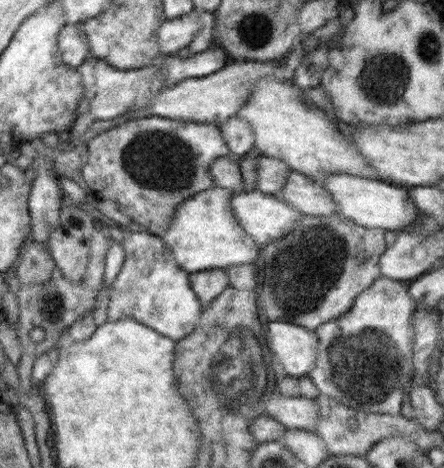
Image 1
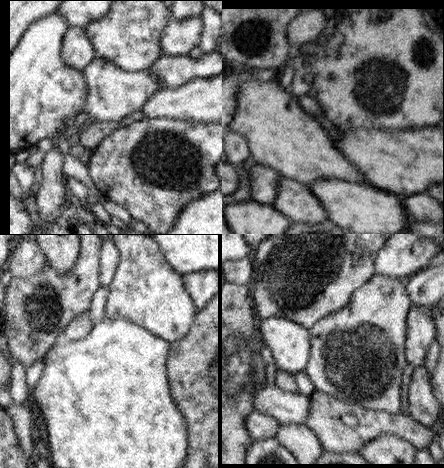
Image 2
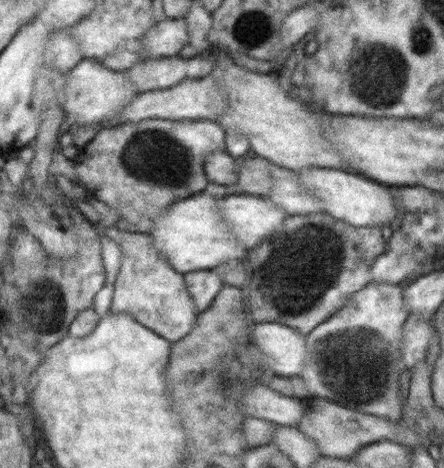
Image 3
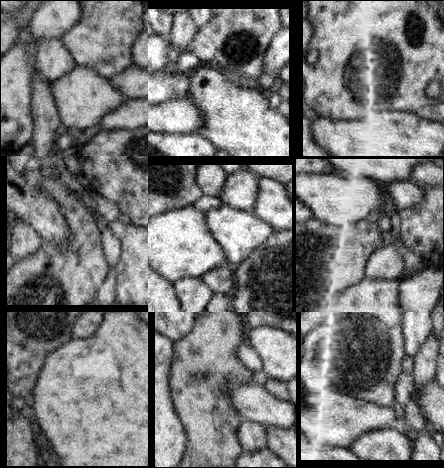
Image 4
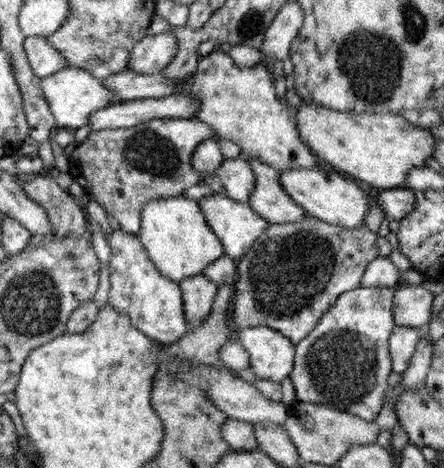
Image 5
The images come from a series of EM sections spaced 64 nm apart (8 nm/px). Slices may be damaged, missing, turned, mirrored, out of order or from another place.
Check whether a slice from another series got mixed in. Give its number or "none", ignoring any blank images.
none

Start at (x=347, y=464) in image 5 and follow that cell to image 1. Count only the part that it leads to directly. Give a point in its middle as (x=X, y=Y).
(x=399, y=456)

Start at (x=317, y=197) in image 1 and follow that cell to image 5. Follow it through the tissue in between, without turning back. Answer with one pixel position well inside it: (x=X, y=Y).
(x=271, y=202)

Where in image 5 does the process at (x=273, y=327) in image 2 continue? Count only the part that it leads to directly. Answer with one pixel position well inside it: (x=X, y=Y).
(x=272, y=355)

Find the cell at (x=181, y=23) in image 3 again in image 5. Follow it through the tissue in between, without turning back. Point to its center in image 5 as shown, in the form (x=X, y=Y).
(x=151, y=57)

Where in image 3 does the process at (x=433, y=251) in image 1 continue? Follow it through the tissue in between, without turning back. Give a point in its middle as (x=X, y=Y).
(x=400, y=261)

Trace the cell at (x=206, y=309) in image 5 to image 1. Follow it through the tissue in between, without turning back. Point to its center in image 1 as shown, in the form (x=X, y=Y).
(x=209, y=284)

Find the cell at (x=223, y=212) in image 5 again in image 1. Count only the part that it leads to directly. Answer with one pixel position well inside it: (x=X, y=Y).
(x=267, y=218)

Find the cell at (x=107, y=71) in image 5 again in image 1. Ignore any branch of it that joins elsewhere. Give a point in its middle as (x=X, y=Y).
(x=127, y=36)

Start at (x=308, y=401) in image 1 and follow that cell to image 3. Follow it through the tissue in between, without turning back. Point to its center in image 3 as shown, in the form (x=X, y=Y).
(x=263, y=403)

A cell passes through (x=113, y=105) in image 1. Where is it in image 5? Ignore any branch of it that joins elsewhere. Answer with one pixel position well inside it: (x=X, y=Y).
(x=75, y=94)

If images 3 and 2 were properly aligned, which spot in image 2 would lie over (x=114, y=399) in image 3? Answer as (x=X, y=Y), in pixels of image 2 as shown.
(x=110, y=400)

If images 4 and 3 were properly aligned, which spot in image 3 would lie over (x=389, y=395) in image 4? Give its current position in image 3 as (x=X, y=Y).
(x=384, y=408)

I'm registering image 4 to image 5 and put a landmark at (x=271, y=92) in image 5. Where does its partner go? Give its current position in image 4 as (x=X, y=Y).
(x=263, y=112)

